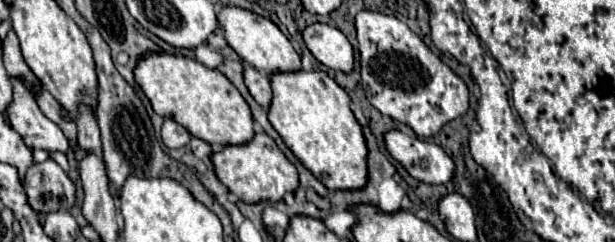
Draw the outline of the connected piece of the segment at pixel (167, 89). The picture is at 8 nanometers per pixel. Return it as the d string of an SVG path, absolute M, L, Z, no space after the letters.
M146 53L134 69L134 79L152 103L154 113L174 119L188 129L194 137L208 141L210 145L240 145L248 143L254 135L252 113L240 91L216 69L192 61L178 53Z

